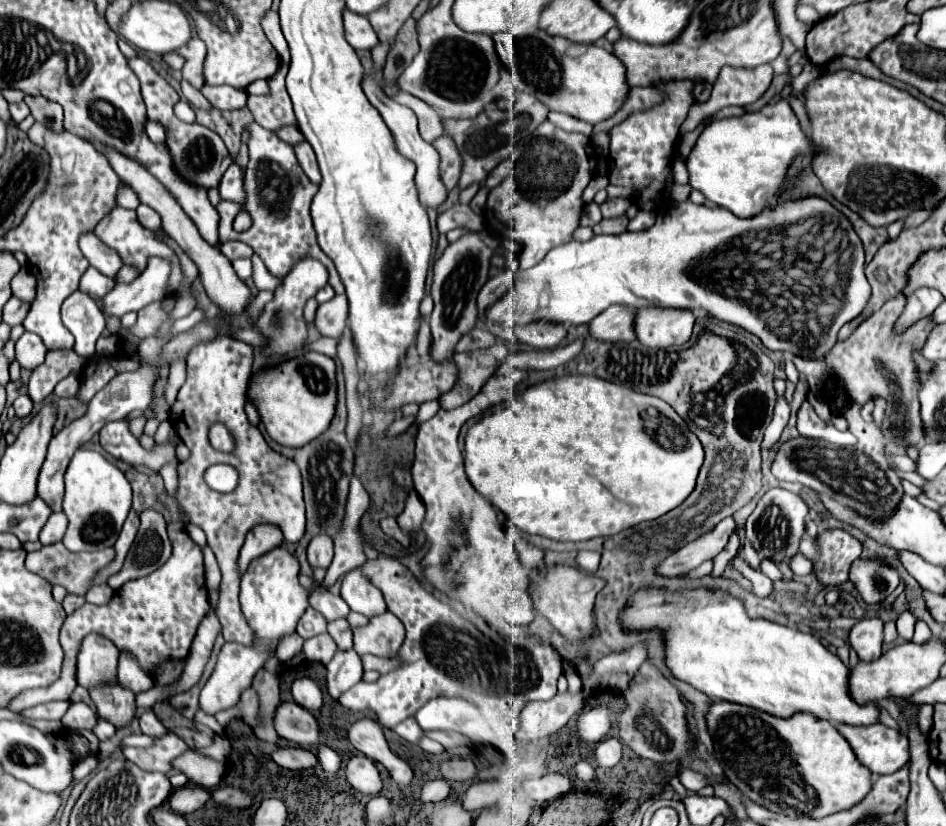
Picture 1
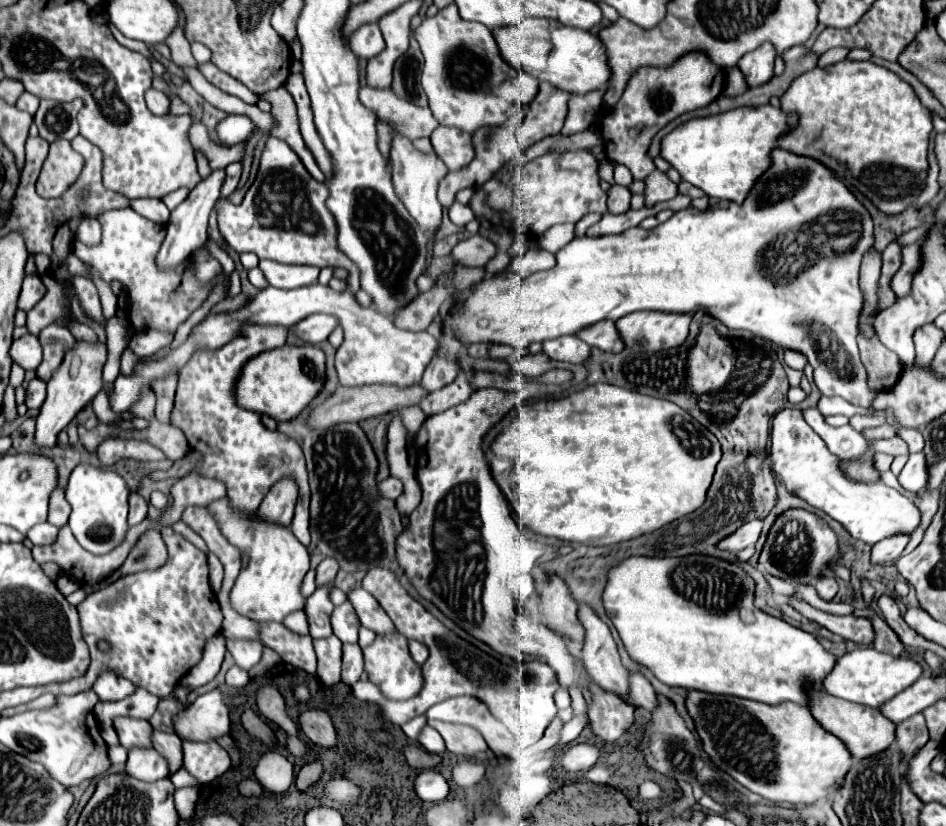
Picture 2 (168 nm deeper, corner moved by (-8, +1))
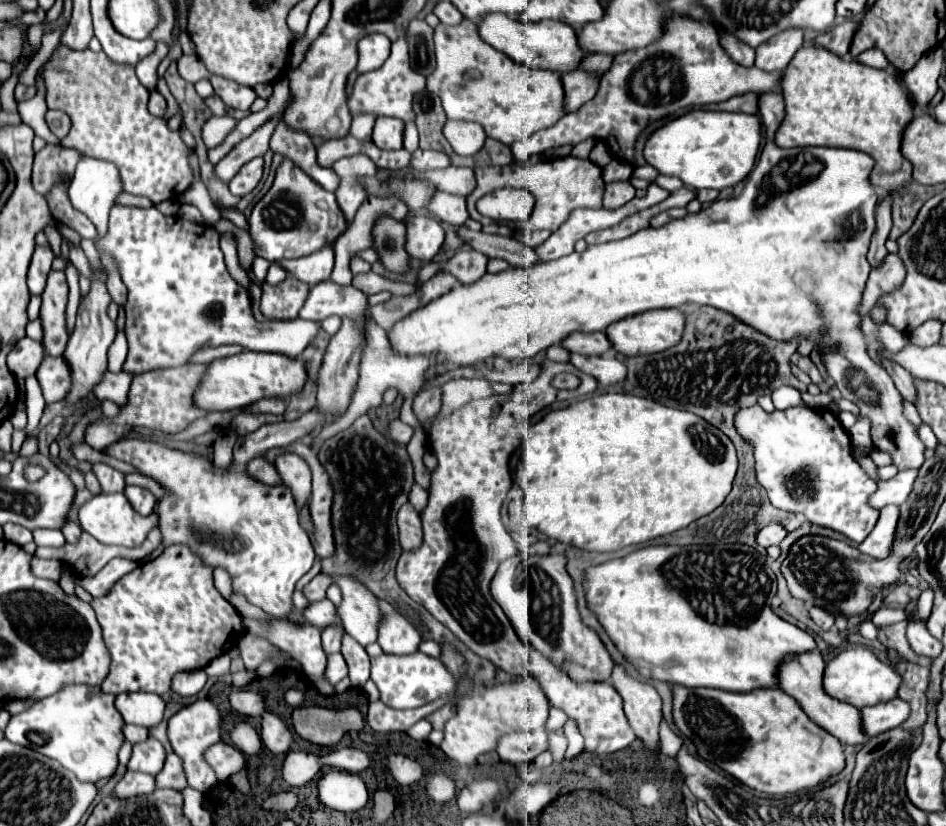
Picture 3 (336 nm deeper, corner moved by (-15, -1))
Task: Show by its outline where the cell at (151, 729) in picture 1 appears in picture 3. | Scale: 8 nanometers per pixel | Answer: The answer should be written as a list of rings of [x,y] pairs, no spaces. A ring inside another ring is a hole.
[[[169,754],[165,760],[163,770],[155,778],[157,788],[173,788],[173,790],[183,790],[187,788],[187,778],[183,774],[183,764],[179,762],[177,754]]]

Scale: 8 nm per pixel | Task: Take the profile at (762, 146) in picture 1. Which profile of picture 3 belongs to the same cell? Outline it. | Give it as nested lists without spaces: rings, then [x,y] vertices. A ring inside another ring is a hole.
[[[691,110],[657,128],[645,142],[643,158],[659,174],[675,176],[683,184],[695,188],[723,190],[739,184],[755,166],[761,142],[761,126],[757,116]]]

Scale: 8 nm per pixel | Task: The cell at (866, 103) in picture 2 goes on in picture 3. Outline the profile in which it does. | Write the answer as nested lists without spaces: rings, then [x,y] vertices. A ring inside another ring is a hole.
[[[805,44],[791,58],[789,66],[781,76],[781,96],[785,102],[785,118],[775,132],[775,144],[779,148],[793,146],[833,146],[851,148],[875,158],[875,168],[871,172],[871,182],[885,192],[899,192],[911,180],[911,164],[901,154],[901,134],[907,122],[913,118],[913,104],[909,94],[897,84],[895,76],[887,70],[869,68],[851,58],[841,58],[831,54],[821,46]]]

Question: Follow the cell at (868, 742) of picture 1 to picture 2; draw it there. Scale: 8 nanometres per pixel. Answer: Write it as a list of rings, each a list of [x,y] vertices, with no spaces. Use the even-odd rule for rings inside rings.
[[[810,688],[808,692],[810,692],[810,710],[812,710],[814,718],[828,732],[832,732],[840,740],[844,740],[844,744],[848,746],[848,750],[852,752],[852,756],[856,760],[876,756],[876,754],[888,750],[890,744],[896,740],[896,724],[892,720],[888,720],[886,716],[882,716],[882,712],[878,708],[864,708],[860,704],[848,704],[840,698],[828,696],[828,692],[818,690],[818,688]]]

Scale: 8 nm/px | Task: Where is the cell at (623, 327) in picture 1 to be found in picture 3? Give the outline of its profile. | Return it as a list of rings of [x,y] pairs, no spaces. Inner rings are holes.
[[[571,332],[567,338],[561,340],[561,344],[567,352],[579,352],[579,354],[597,354],[601,356],[611,348],[611,342],[607,340],[605,332],[597,334],[583,334],[583,332]]]

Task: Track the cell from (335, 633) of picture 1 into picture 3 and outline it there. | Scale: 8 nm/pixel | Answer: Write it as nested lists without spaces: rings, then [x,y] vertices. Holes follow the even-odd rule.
[[[343,574],[329,576],[343,592],[343,602],[339,604],[339,618],[345,632],[353,636],[361,646],[373,644],[377,640],[381,620],[379,598],[357,578],[347,578]]]

